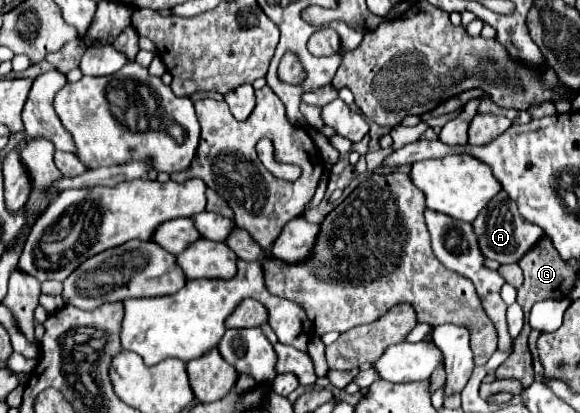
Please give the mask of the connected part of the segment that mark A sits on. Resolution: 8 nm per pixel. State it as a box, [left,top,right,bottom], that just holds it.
[471,191,543,263]

